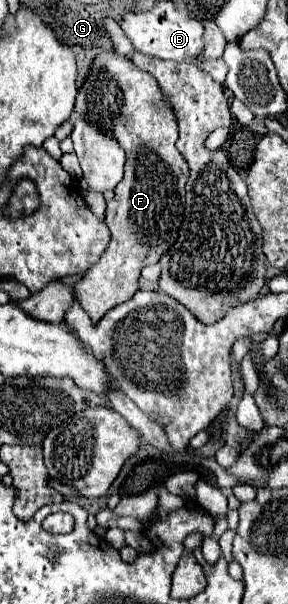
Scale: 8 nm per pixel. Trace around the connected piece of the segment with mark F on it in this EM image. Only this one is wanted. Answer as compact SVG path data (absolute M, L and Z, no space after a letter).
M103 51L95 57L79 87L75 111L87 123L113 135L127 153L125 177L115 189L113 201L107 203L105 213L105 225L111 233L109 247L99 263L73 287L81 307L93 321L99 321L109 309L135 295L141 269L157 263L175 243L183 219L183 195L189 167L175 149L179 125L167 95L163 95L153 75L139 71L125 55Z

